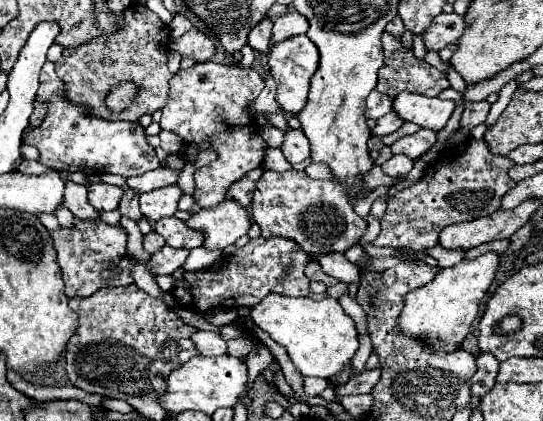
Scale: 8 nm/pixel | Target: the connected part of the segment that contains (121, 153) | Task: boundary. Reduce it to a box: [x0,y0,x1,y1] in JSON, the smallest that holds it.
[23,63,161,177]

